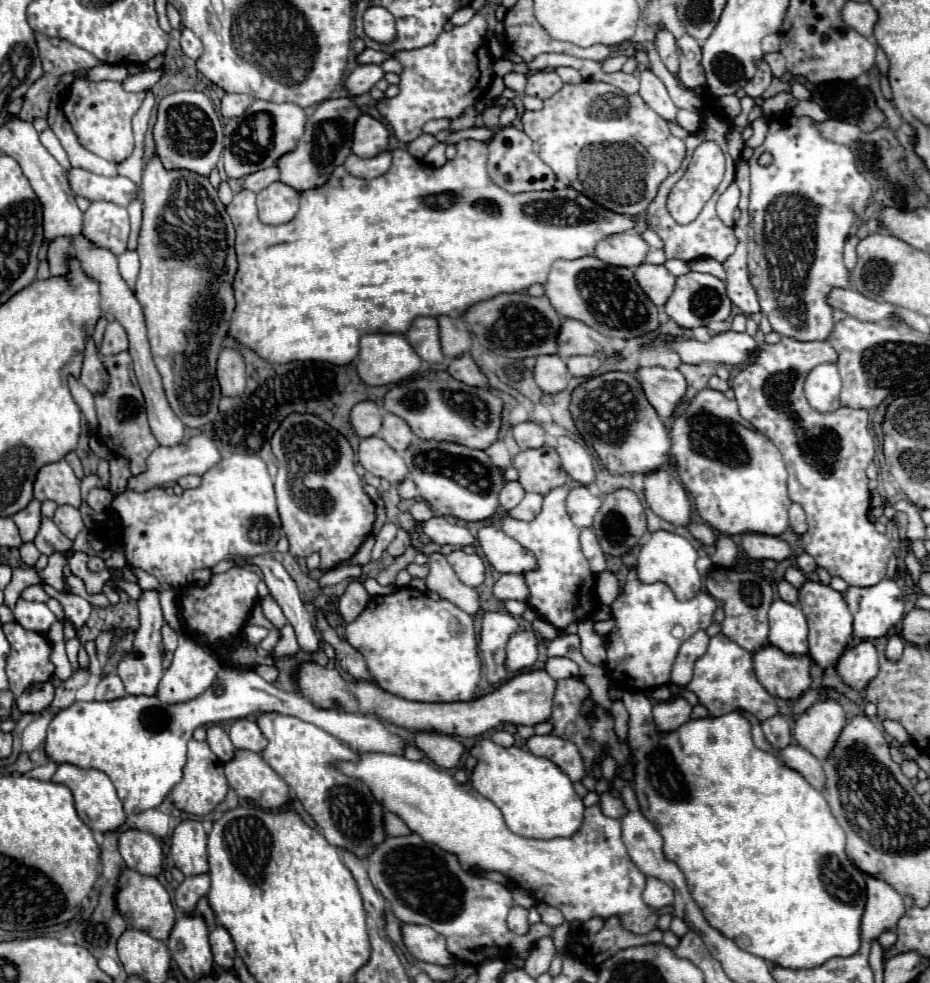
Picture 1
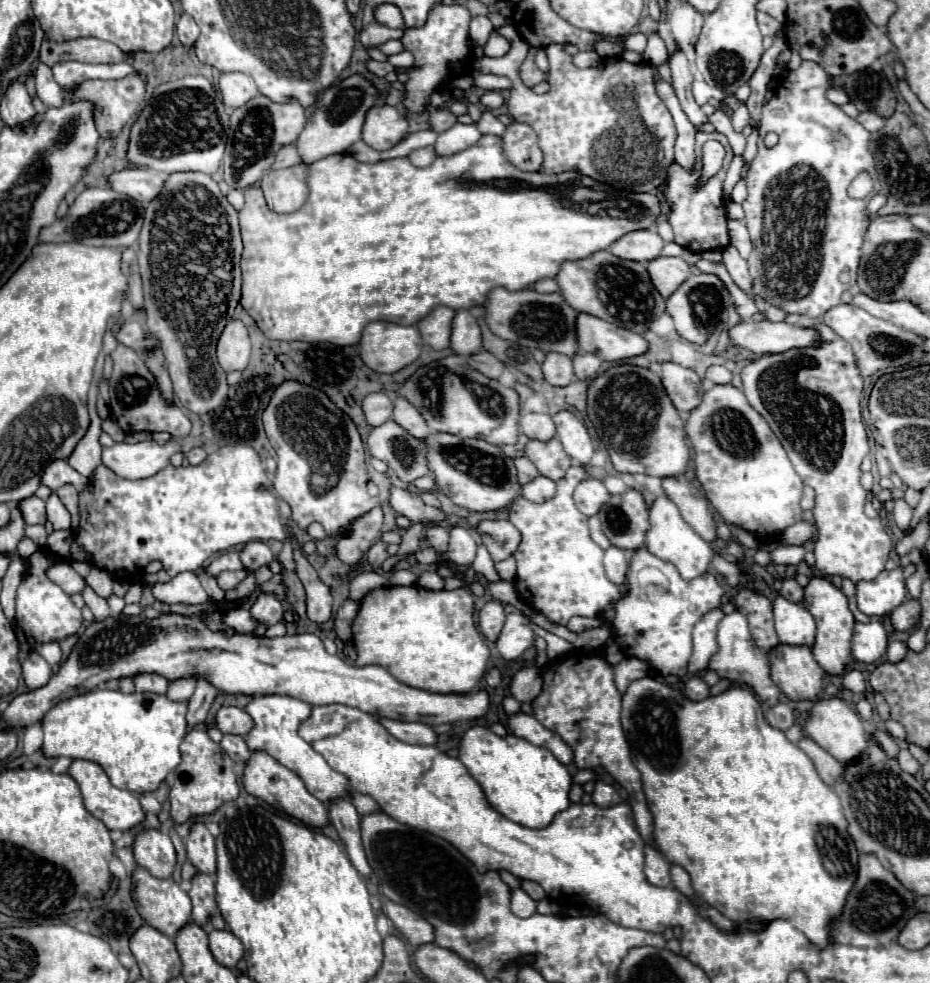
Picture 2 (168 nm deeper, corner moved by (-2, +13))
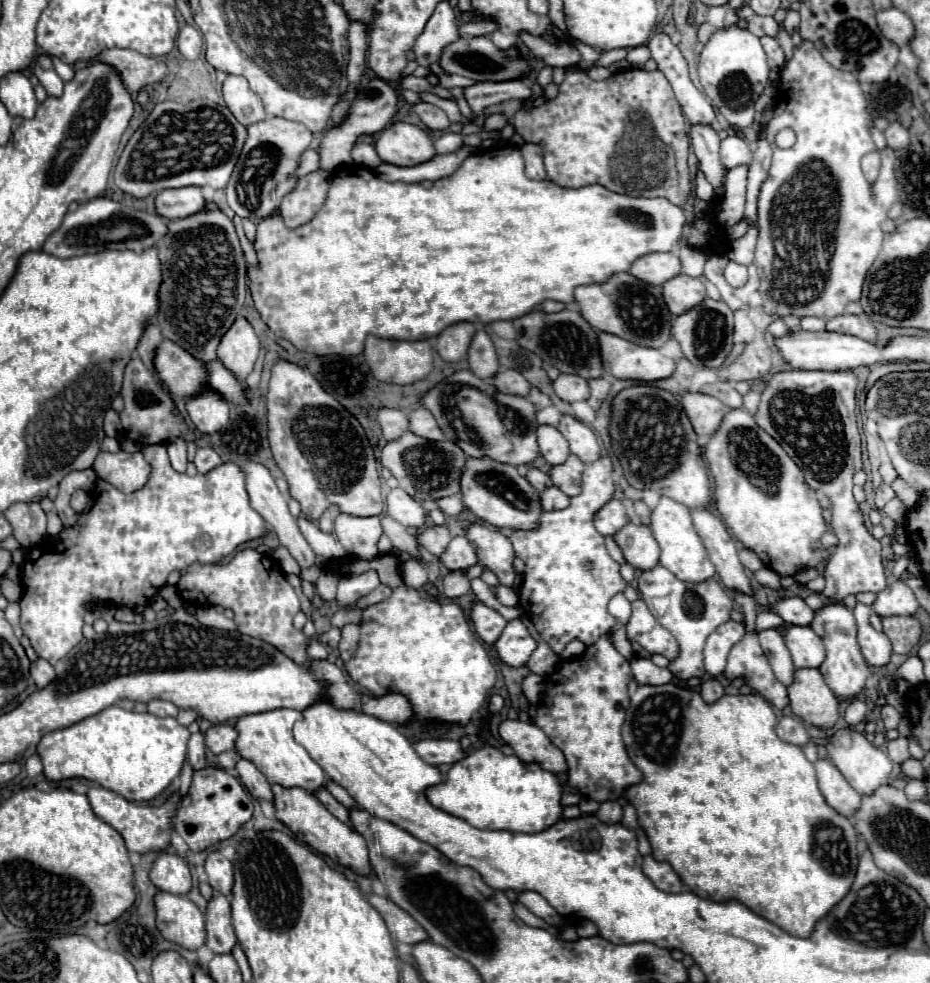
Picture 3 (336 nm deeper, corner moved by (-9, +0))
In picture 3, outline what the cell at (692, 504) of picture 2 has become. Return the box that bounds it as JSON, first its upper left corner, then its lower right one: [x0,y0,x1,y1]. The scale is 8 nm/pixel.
[691,509,753,597]

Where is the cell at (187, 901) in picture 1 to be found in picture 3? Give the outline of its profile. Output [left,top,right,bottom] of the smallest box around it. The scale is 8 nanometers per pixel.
[205,895,237,953]

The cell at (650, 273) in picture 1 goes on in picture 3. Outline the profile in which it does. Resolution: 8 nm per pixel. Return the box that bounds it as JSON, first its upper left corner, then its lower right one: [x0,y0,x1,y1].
[663,275,705,315]

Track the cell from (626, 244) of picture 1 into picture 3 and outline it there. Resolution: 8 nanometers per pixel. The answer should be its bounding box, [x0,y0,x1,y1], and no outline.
[629,253,681,285]

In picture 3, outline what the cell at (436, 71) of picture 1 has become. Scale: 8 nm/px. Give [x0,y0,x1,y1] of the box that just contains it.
[413,1,461,67]

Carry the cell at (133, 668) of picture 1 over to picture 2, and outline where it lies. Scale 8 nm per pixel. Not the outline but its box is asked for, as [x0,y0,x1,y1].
[134,674,168,694]

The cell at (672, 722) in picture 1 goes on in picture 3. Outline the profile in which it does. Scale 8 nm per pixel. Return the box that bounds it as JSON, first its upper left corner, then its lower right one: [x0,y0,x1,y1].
[701,679,725,703]

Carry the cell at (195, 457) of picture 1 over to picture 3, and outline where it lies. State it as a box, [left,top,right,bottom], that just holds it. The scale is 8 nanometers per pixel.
[91,451,149,493]

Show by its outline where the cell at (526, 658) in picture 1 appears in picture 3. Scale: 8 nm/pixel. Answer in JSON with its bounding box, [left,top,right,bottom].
[495,619,537,667]

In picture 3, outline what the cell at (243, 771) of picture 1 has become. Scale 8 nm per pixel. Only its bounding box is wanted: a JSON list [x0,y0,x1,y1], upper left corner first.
[273,785,371,875]

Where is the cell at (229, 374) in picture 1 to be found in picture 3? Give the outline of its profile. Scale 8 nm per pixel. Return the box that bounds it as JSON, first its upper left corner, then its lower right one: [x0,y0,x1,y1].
[217,317,259,379]

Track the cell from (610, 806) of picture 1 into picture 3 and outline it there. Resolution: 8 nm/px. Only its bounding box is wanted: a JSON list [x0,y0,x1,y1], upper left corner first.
[597,801,623,823]

